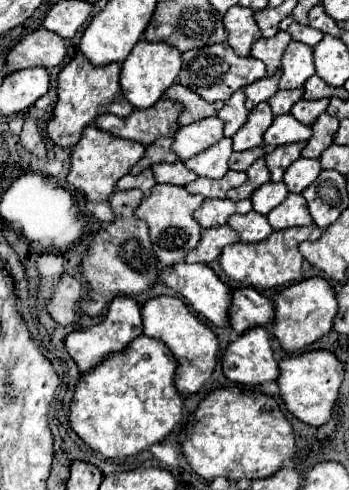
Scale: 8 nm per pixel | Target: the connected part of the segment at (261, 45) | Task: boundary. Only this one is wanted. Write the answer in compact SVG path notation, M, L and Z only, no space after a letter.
M278 31L270 39L262 37L262 39L258 39L258 43L252 45L252 57L260 59L266 65L268 75L274 75L276 69L280 67L282 55L284 55L290 41L292 41L292 37L286 31Z

